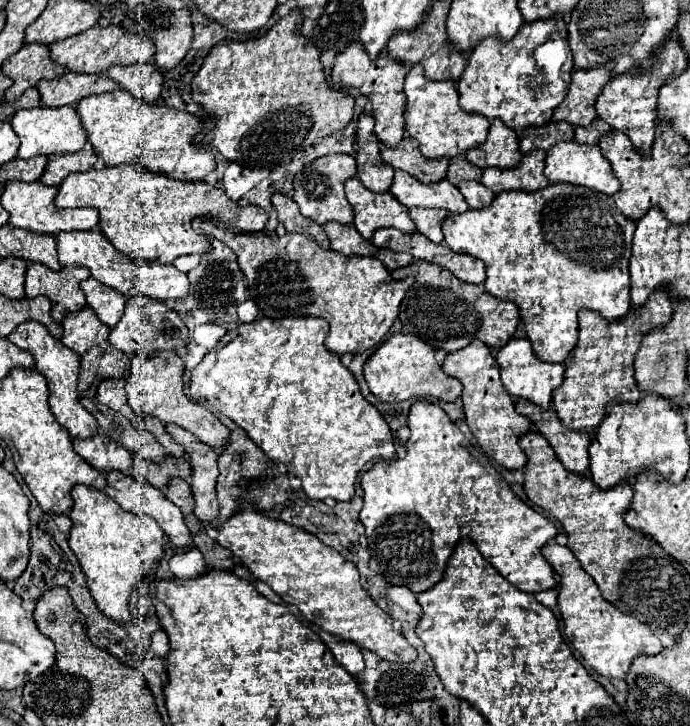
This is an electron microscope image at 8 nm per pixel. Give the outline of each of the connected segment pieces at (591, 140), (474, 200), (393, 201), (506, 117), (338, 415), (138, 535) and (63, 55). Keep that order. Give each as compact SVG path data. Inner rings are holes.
M597 118L591 126L575 130L575 142L577 144L599 144L601 136L609 134L609 130L611 130L611 126L607 122L603 122L601 118Z
M461 182L459 190L465 196L467 204L471 208L477 208L477 210L487 208L495 198L495 194L489 188L485 188L481 182Z
M351 178L345 182L345 194L347 194L347 200L349 204L353 206L353 212L355 212L355 220L353 220L353 226L357 228L357 232L363 236L363 238L373 238L373 232L379 230L379 228L397 228L401 232L415 232L415 222L409 218L409 210L405 210L405 206L401 206L397 202L397 198L393 198L393 194L385 192L385 194L375 194L371 190L367 190L357 178Z
M549 18L541 22L523 24L519 32L509 42L501 42L495 38L483 40L469 56L467 68L461 74L457 84L459 92L459 106L469 114L481 114L489 120L499 118L505 126L513 128L517 134L523 134L529 126L545 126L551 120L553 108L563 100L561 96L551 96L541 86L527 88L525 84L535 74L535 50L537 46L545 44L553 34L567 38L567 28L561 18ZM559 20L559 22L557 22Z
M307 316L307 318L281 318L281 320L263 318L263 320L257 320L257 322L251 322L251 324L239 324L235 330L229 330L223 336L223 340L217 344L217 348L211 350L201 360L201 364L193 370L189 390L191 390L191 398L197 404L201 404L201 406L205 406L209 410L217 410L217 412L225 414L227 418L231 418L237 426L241 426L249 434L249 438L267 454L269 460L283 462L287 466L287 470L301 480L301 488L305 490L305 494L311 500L327 500L327 498L331 498L335 502L347 502L347 500L351 500L355 496L355 480L357 480L357 474L361 472L361 468L369 460L375 460L375 458L391 460L395 456L395 446L393 446L393 434L391 434L385 418L357 390L357 382L355 382L353 374L339 362L339 356L325 348L323 342L325 342L327 334L329 334L327 322L323 318L313 318L313 316Z
M79 484L71 490L71 496L75 504L69 514L73 522L69 534L69 546L75 552L87 576L87 586L97 602L97 608L113 622L131 624L133 616L127 606L129 596L135 584L151 570L155 570L157 560L165 556L163 530L151 516L141 516L121 510L121 506L109 496L105 496L105 492L101 490Z
M93 26L83 34L55 42L53 46L49 46L49 50L51 50L51 60L55 64L61 64L69 72L77 72L77 74L101 74L115 64L133 66L137 62L151 60L151 56L155 54L155 48L149 38L139 36L139 34L129 34L129 32L121 30L119 26L107 26L107 28Z

